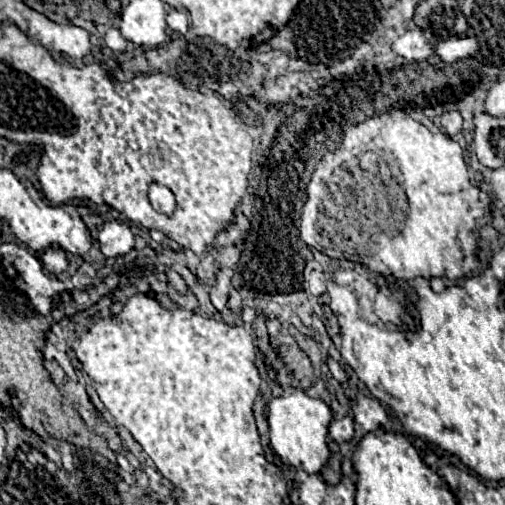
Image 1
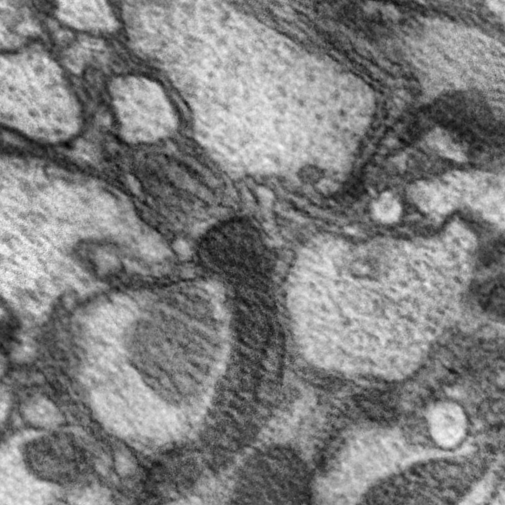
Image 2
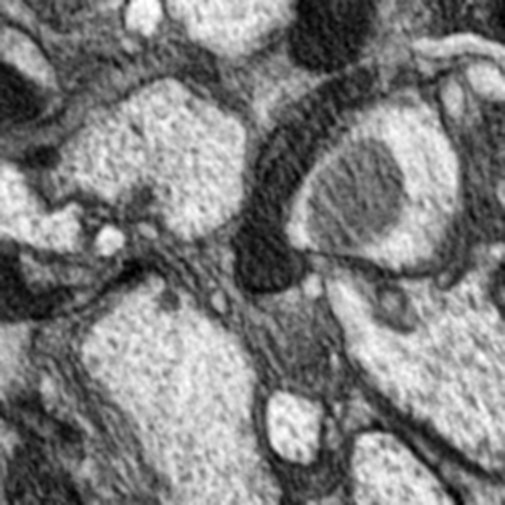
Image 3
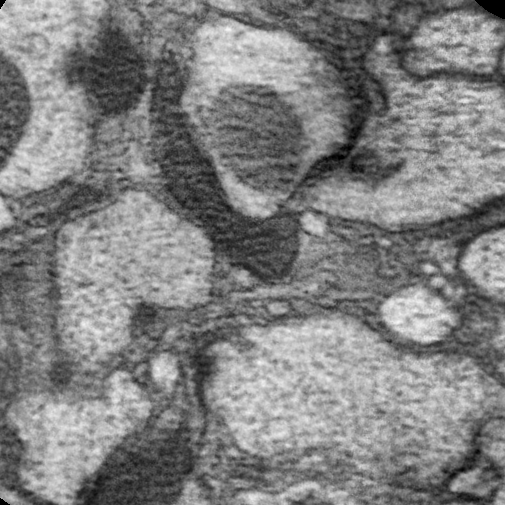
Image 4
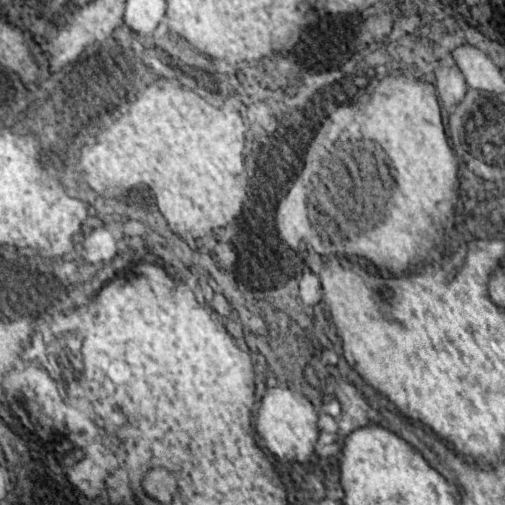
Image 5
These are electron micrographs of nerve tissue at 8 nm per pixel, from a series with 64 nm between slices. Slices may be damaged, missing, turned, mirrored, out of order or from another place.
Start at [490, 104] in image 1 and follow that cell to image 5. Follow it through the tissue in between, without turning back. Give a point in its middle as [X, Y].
[481, 74]

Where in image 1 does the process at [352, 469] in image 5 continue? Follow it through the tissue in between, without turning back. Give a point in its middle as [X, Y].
[396, 492]

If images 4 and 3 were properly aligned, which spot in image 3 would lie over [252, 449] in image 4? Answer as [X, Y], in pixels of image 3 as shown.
[88, 359]

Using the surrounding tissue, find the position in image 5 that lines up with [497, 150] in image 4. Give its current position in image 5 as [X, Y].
[472, 402]

